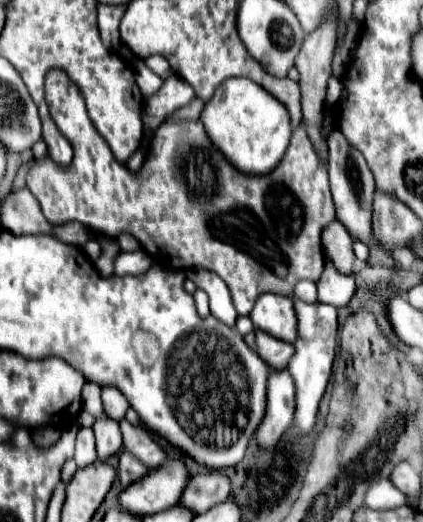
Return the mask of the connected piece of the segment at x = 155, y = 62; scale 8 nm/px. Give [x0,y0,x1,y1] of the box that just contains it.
[146,55,174,79]

